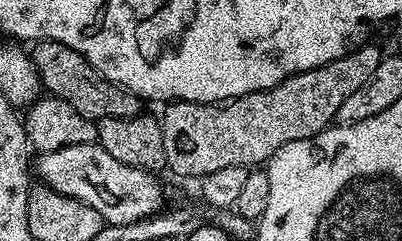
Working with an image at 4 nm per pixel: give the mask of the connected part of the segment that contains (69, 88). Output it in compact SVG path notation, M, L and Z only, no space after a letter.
M39 41L32 46L31 56L35 63L35 71L41 80L42 90L50 97L63 99L63 103L71 103L79 115L83 115L88 121L98 122L103 119L127 119L139 117L143 113L142 102L129 93L121 85L111 83L79 51L71 51L58 41Z

